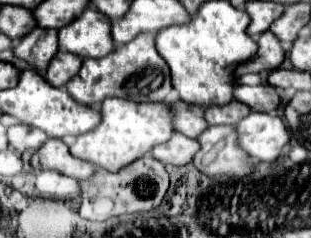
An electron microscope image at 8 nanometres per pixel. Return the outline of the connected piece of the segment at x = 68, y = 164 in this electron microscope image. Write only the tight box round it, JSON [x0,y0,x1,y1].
[32,139,96,181]

